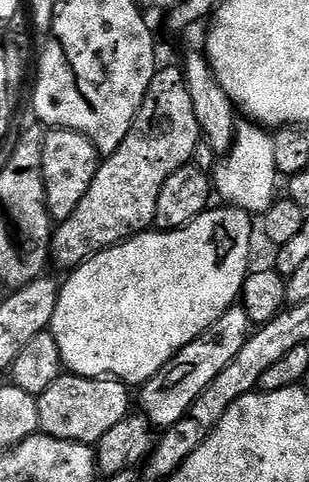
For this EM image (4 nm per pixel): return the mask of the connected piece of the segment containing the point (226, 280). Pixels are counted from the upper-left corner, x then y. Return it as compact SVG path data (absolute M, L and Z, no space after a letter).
M208 208L207 212L202 213L197 219L193 219L180 229L148 231L139 233L135 237L128 237L120 245L114 245L113 248L98 253L96 257L90 257L84 265L80 265L68 276L71 278L67 282L65 280L62 282L57 299L57 311L53 311L49 331L53 335L53 339L57 339L57 347L61 347L61 359L64 366L74 376L106 377L118 379L131 387L142 386L144 381L156 377L189 343L193 343L202 333L208 332L211 325L217 323L217 319L221 319L221 315L240 300L243 284L249 272L247 264L251 261L251 221L253 221L253 217L252 214L240 209L215 208Z

